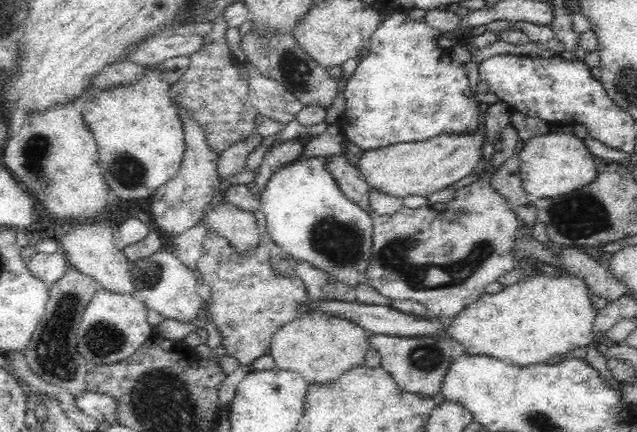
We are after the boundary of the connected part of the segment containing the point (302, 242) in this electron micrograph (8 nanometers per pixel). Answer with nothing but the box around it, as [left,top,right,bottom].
[259,154,373,288]

